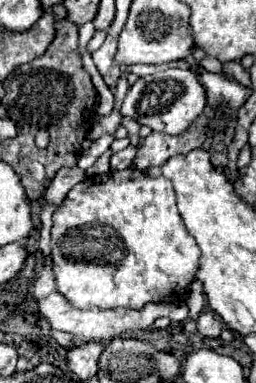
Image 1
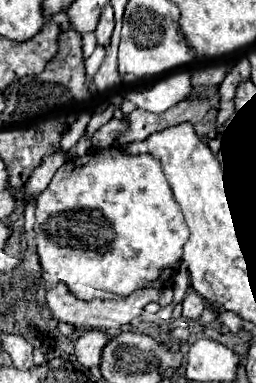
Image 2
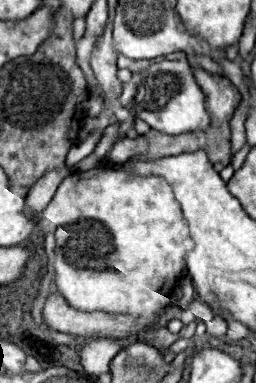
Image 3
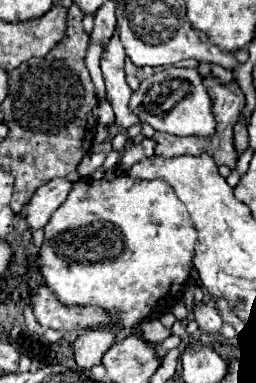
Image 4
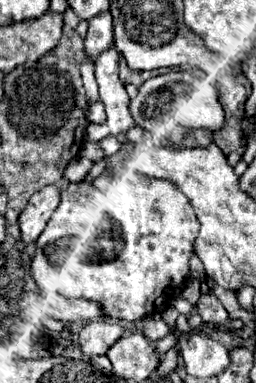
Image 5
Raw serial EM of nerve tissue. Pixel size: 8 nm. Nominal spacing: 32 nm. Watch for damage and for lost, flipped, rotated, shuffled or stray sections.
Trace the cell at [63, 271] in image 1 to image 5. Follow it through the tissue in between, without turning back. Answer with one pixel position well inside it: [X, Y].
[119, 239]

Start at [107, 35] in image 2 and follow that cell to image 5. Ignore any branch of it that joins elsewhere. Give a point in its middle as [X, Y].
[100, 37]

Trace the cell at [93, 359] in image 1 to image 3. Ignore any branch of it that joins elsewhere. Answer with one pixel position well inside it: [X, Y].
[95, 358]

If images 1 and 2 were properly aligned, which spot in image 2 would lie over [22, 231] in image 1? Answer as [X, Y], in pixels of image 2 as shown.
[8, 210]

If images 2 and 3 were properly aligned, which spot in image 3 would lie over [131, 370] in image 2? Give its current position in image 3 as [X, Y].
[139, 379]

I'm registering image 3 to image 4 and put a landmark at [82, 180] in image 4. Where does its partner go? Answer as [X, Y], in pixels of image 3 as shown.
[69, 173]

